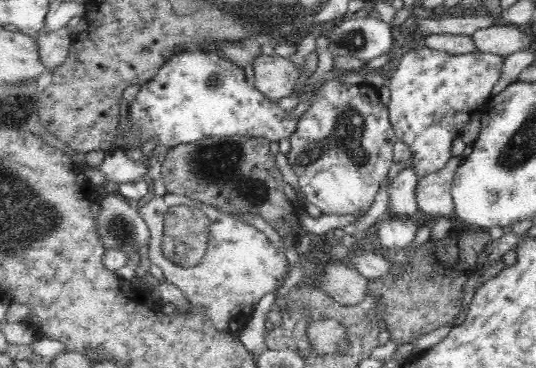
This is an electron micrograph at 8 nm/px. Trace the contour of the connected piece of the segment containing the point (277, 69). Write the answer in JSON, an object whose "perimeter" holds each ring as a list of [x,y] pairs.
{"perimeter":[[[277,55],[256,56],[251,62],[254,70],[254,88],[269,99],[278,101],[284,96],[289,96],[296,86],[300,73],[287,57]]]}

